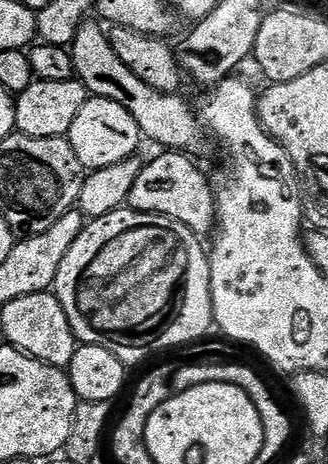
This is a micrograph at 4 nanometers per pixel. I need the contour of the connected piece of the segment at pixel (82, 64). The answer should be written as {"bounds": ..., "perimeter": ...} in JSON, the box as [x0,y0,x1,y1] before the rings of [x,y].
{"bounds":[68,18,208,154],"perimeter":[[[87,18],[74,29],[68,51],[74,60],[75,77],[86,87],[87,93],[124,106],[145,139],[147,136],[152,143],[159,144],[159,149],[172,152],[195,154],[205,150],[208,132],[199,115],[181,100],[181,95],[160,92],[128,70],[128,66],[116,58],[107,29],[97,19]]]}

